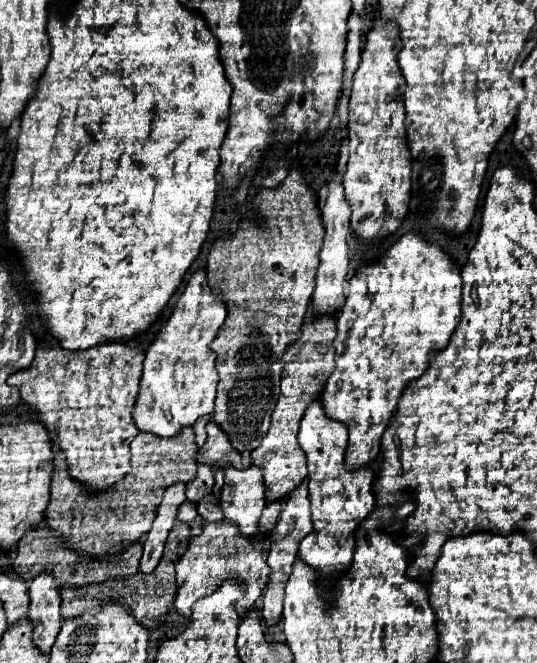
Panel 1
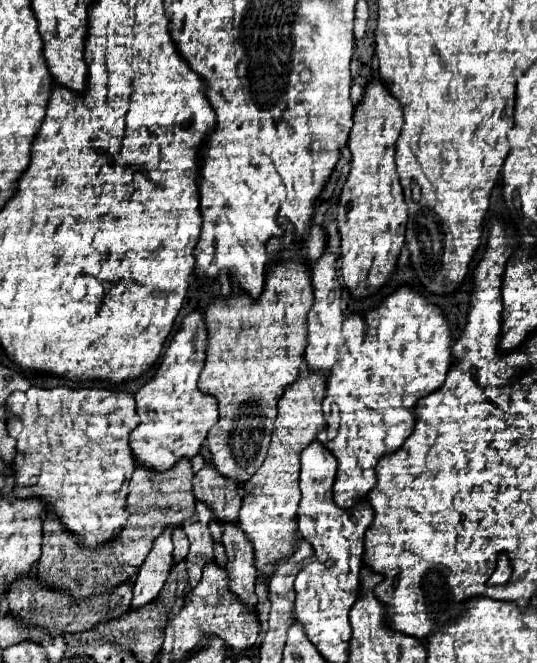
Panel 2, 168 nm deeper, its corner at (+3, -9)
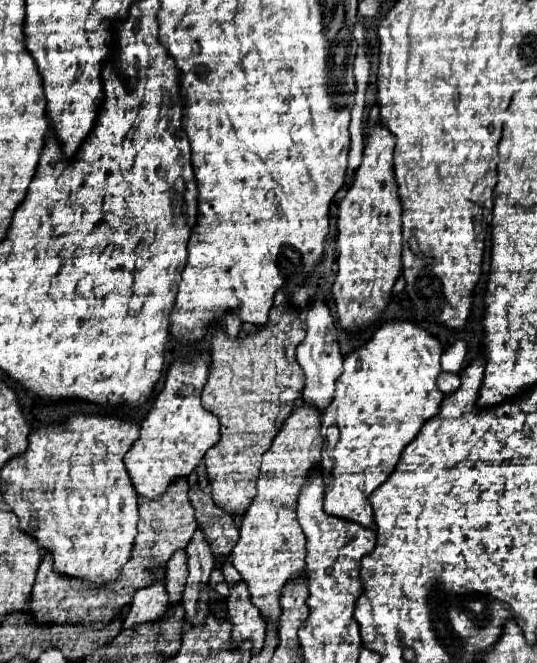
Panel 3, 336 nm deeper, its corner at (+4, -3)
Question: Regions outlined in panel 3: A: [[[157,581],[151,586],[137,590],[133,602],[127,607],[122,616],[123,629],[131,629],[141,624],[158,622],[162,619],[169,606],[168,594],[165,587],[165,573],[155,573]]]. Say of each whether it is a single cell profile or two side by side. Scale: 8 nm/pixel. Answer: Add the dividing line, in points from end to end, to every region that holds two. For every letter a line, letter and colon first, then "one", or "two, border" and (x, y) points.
A: one

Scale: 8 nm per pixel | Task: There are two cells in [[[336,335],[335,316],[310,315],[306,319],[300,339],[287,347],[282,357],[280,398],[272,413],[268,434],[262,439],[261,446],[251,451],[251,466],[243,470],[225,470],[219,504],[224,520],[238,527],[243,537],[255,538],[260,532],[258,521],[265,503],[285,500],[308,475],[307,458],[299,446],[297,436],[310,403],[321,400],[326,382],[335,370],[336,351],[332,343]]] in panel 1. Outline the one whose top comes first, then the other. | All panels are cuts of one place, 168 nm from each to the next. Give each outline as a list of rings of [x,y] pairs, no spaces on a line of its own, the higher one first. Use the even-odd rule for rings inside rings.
[[[310,315],[302,326],[300,339],[284,352],[280,398],[271,416],[270,430],[262,439],[261,446],[251,451],[251,463],[262,471],[265,503],[285,500],[285,497],[297,489],[308,475],[307,458],[299,446],[297,436],[310,403],[321,400],[326,382],[335,370],[336,351],[332,343],[336,335],[335,316]]]
[[[251,464],[243,470],[225,470],[225,482],[219,502],[226,522],[238,527],[239,534],[255,538],[265,505],[262,471]]]

